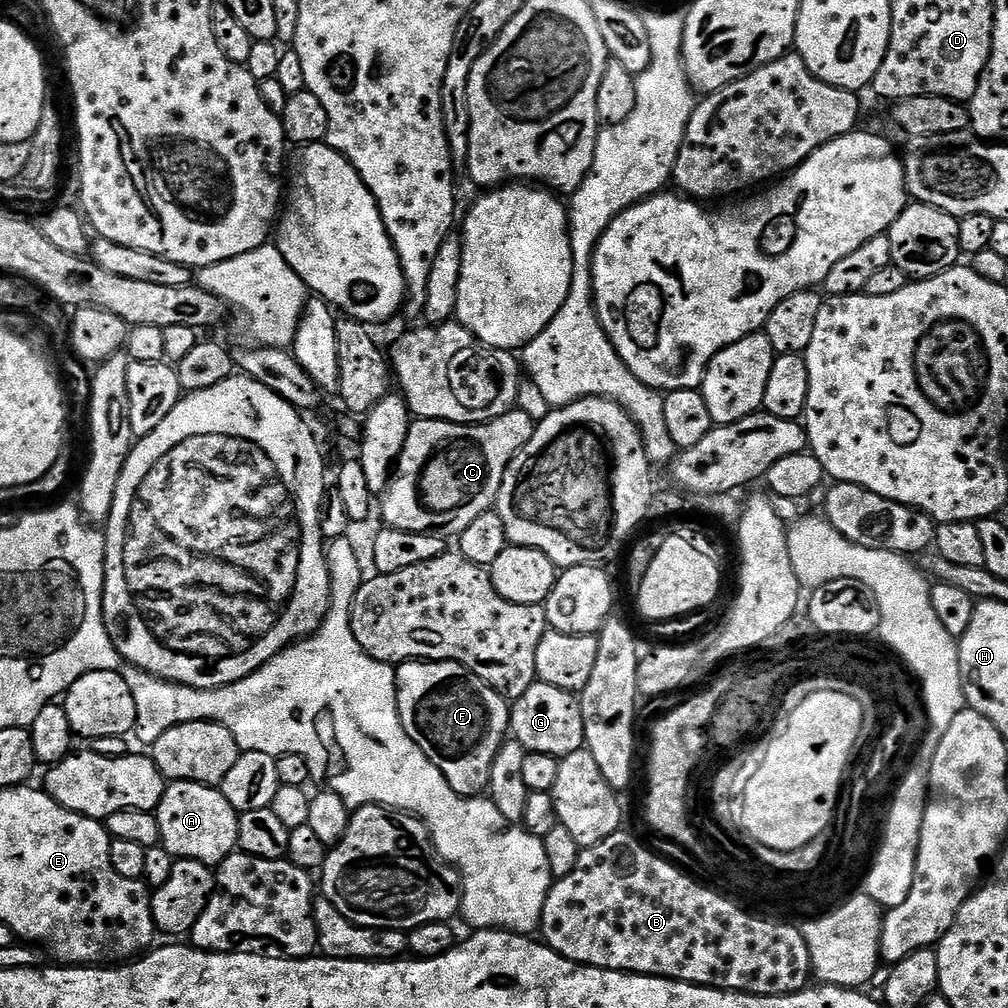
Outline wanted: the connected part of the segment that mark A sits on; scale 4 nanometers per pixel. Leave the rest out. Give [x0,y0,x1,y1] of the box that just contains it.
[155,780,238,866]

